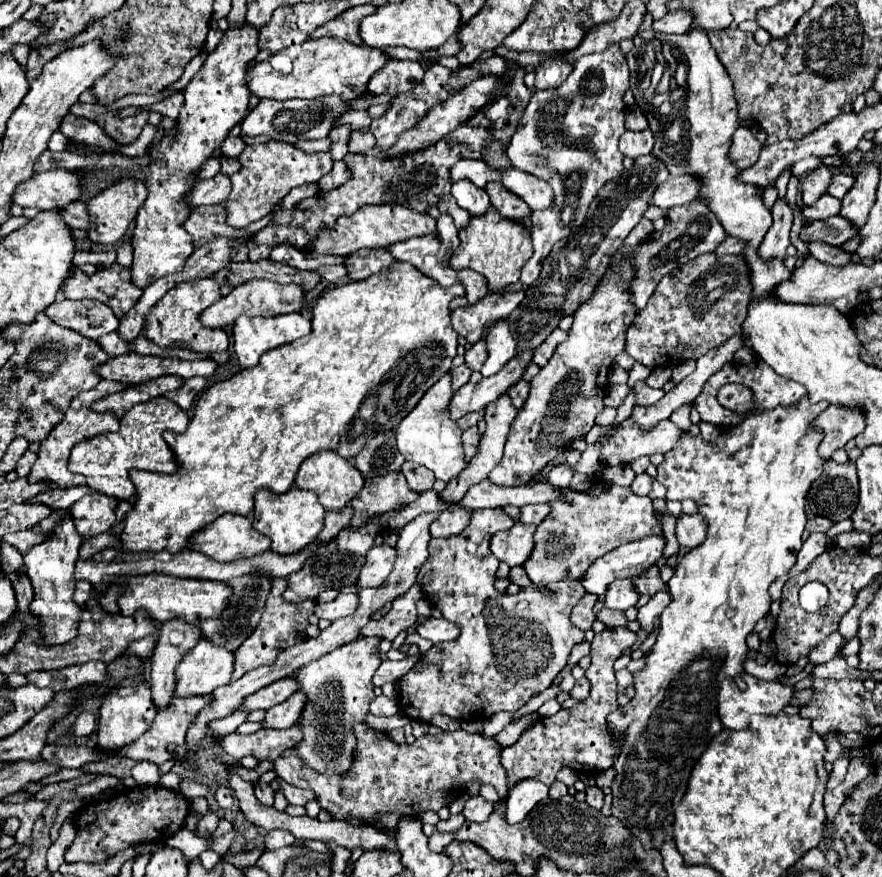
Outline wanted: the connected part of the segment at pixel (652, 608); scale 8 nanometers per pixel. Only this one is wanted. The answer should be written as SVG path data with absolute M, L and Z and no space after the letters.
M661 590L655 596L651 596L651 600L639 608L639 616L637 620L641 622L641 628L645 628L647 632L653 630L653 620L661 614L661 610L671 602L669 590Z

